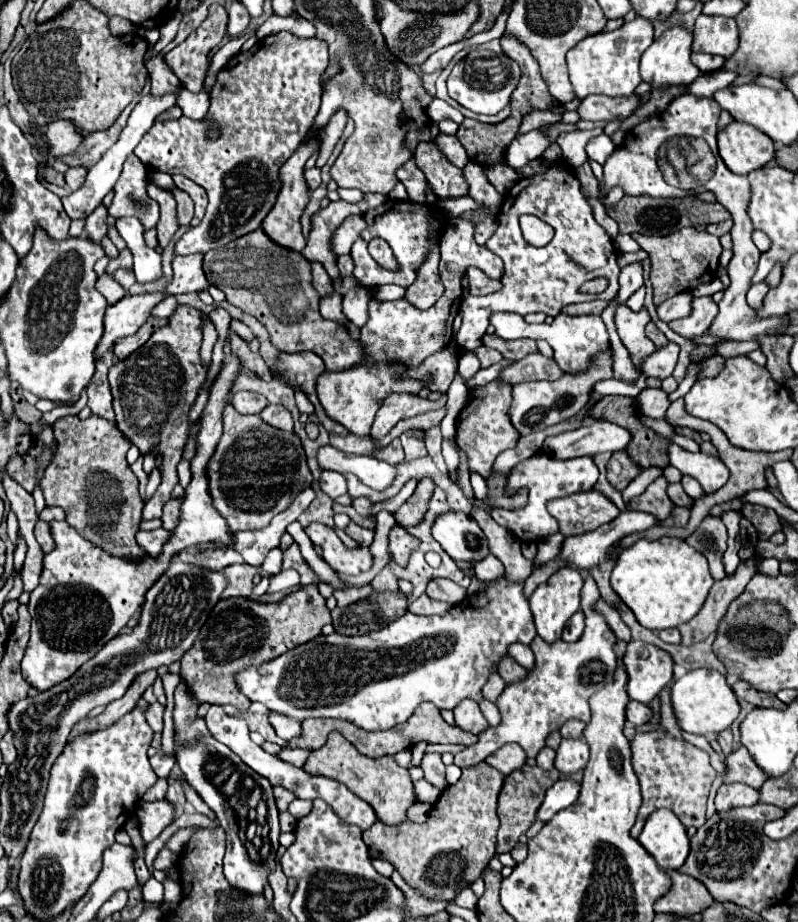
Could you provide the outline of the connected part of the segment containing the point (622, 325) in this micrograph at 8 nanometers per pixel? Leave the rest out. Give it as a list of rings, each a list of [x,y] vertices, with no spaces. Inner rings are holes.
[[[621,304],[615,312],[615,324],[617,332],[621,336],[621,342],[629,348],[629,354],[639,368],[641,358],[649,356],[655,350],[655,344],[645,336],[645,324],[649,322],[647,308],[641,308],[639,312],[633,312],[629,306]]]

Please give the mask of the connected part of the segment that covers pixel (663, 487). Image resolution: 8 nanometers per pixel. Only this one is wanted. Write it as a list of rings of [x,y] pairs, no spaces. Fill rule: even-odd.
[[[659,476],[653,484],[649,484],[649,488],[641,496],[631,498],[629,510],[651,512],[653,516],[657,516],[657,520],[665,520],[671,514],[671,510],[675,508],[675,504],[667,496],[667,486],[669,486],[669,482],[663,476]]]

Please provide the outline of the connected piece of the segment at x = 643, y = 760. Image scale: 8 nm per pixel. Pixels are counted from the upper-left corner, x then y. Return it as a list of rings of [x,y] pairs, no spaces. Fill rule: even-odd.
[[[669,686],[661,692],[661,726],[655,732],[637,734],[631,742],[633,752],[633,770],[641,782],[643,804],[639,808],[635,826],[631,828],[631,836],[637,838],[647,816],[657,808],[669,808],[677,814],[677,818],[689,826],[703,826],[705,824],[705,804],[709,796],[709,786],[715,780],[717,772],[709,764],[709,754],[695,748],[693,744],[681,738],[681,732],[675,724],[673,710],[669,706]]]

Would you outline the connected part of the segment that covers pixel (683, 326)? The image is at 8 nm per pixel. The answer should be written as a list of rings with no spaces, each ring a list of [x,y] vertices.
[[[695,298],[691,316],[681,318],[681,320],[673,320],[669,326],[685,338],[697,338],[707,332],[713,318],[717,316],[717,312],[719,312],[717,304],[711,298]]]

